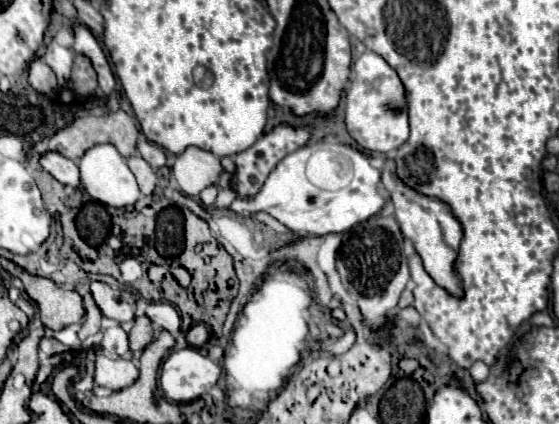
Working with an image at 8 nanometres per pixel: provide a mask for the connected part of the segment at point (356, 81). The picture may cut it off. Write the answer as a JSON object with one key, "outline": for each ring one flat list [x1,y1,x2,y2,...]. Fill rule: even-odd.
{"outline":[[362,53,352,65,352,83,346,91,346,127,350,137,364,149,392,153,408,139,406,93,396,71,376,53]]}

